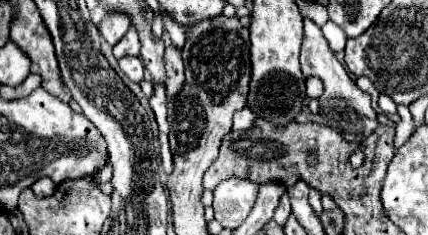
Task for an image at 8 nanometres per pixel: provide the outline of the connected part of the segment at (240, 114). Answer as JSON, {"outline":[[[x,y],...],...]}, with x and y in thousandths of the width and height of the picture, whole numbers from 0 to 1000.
{"outline":[[[565,460],[547,485],[547,553],[579,553],[593,519],[593,477],[579,468],[579,460]]]}

